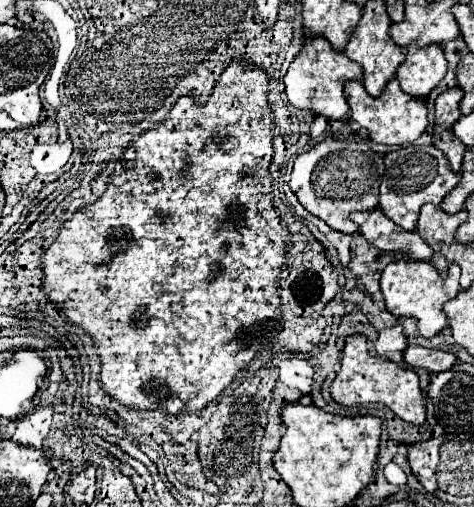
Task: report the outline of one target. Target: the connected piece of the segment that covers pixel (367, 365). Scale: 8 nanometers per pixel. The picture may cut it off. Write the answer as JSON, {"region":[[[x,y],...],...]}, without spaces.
{"region":[[[353,334],[345,340],[341,370],[331,384],[331,396],[341,406],[361,406],[361,404],[383,404],[393,410],[401,420],[409,424],[425,424],[425,398],[419,388],[419,378],[415,370],[403,370],[387,358],[371,356],[367,350],[367,338]]]}

